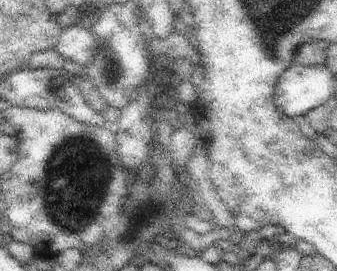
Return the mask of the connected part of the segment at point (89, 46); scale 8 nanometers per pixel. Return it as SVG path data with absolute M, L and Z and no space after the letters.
M87 21L67 27L58 38L54 49L65 59L85 68L94 55L97 39L90 33Z

